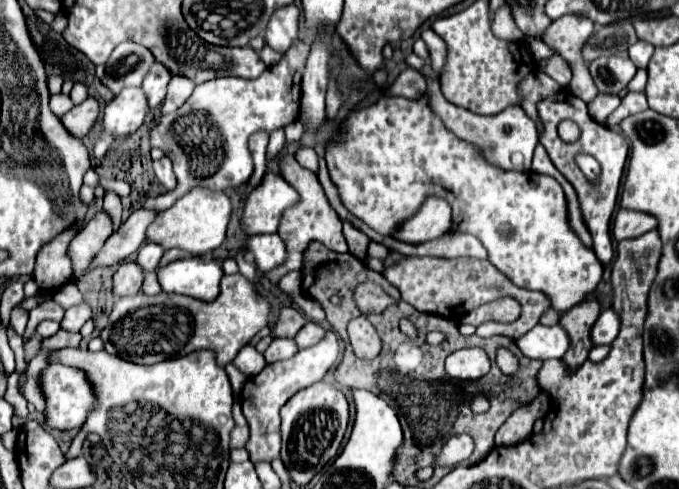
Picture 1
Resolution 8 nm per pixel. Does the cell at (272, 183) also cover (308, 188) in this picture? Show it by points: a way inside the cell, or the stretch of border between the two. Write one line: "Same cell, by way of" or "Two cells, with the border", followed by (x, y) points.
Two cells, with the border (284, 213), (298, 205), (300, 194), (281, 174)

